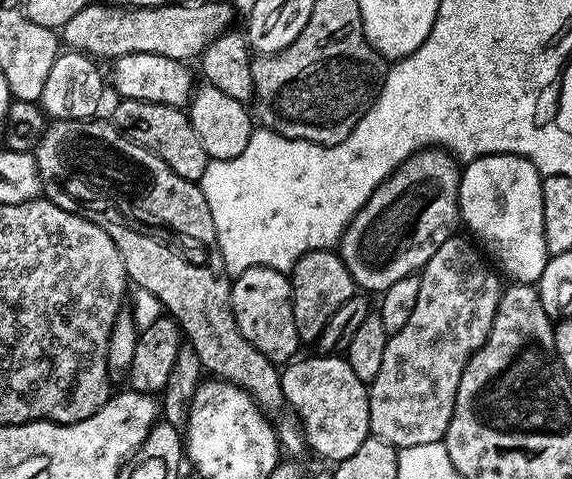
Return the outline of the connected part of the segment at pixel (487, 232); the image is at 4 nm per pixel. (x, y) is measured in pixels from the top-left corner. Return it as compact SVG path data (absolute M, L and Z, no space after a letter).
M480 156L460 173L459 219L463 226L465 224L473 232L471 235L477 241L485 240L485 244L482 244L483 251L493 261L496 259L500 263L499 271L505 277L508 275L509 281L517 284L535 285L550 258L542 222L541 179L536 167L522 156Z

